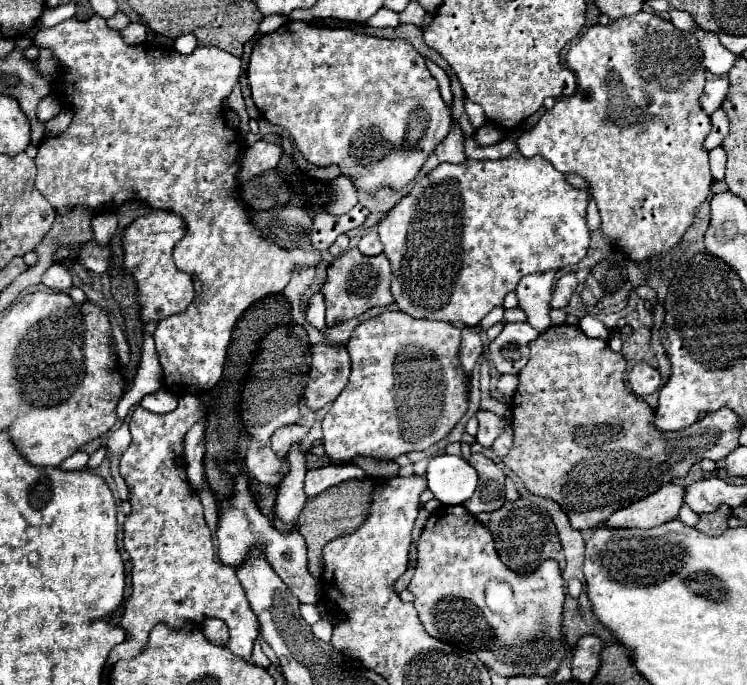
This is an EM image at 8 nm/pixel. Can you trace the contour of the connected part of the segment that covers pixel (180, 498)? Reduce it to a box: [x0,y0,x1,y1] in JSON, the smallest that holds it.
[108,395,258,665]

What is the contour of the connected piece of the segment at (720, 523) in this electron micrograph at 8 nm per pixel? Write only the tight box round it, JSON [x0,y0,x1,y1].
[696,507,728,535]

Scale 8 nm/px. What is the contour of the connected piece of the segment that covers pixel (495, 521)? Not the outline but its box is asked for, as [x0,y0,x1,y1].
[476,499,566,573]

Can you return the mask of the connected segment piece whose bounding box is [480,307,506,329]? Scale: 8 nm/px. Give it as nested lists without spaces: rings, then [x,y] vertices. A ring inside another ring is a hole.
[[[494,307],[482,321],[480,321],[480,327],[484,327],[484,329],[488,329],[490,325],[494,325],[494,323],[498,323],[502,317],[504,317],[504,307]]]

